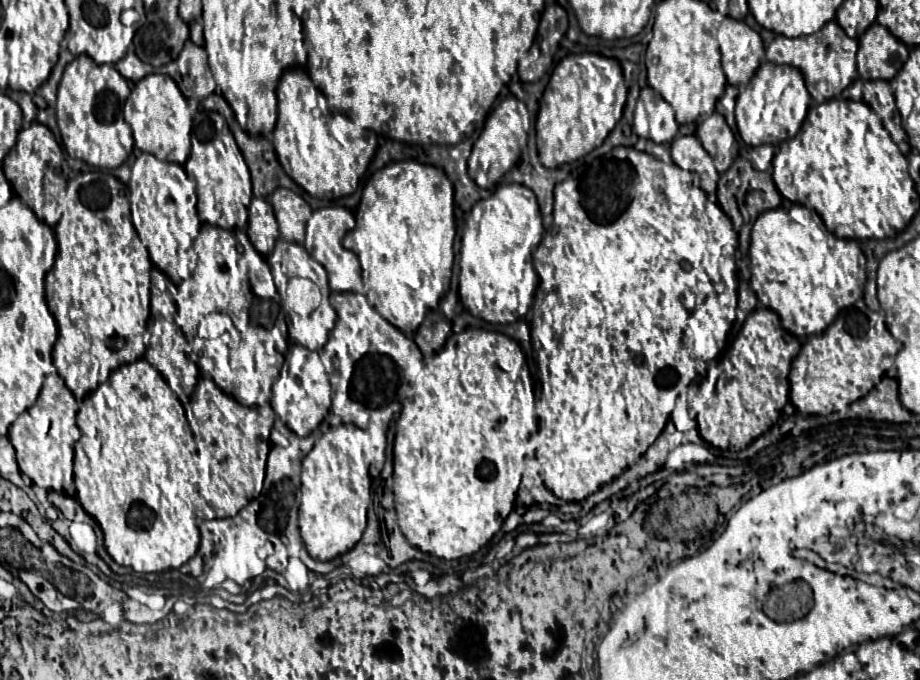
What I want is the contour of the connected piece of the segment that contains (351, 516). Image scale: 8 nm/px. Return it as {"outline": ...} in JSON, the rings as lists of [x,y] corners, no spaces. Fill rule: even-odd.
{"outline":[[[353,424],[325,432],[303,458],[299,530],[309,556],[329,562],[349,552],[363,536],[371,502],[371,478],[363,460],[363,430]]]}

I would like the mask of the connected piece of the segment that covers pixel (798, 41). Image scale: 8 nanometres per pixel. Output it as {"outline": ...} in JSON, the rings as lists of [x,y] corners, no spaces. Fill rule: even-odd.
{"outline":[[[831,20],[811,36],[801,36],[801,38],[777,36],[767,48],[767,60],[775,64],[789,64],[799,68],[805,76],[811,98],[819,104],[841,96],[841,92],[859,78],[857,62],[855,62],[857,46],[859,46],[857,40],[843,34],[843,28],[835,20]]]}

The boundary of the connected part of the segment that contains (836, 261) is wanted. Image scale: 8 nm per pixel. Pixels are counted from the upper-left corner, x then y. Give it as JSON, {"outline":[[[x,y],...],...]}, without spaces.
{"outline":[[[783,208],[767,210],[755,220],[748,257],[751,288],[757,298],[779,314],[785,330],[799,338],[823,332],[843,308],[863,296],[865,256],[861,246],[855,240],[837,238],[827,230],[823,230],[821,244],[817,244],[811,230],[793,222]]]}

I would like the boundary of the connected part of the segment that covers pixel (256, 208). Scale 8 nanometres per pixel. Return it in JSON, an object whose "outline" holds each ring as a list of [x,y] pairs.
{"outline":[[[253,198],[251,206],[249,206],[246,233],[249,240],[251,240],[251,244],[255,246],[255,250],[261,252],[263,258],[265,258],[265,256],[262,254],[271,254],[271,250],[273,250],[273,246],[275,246],[275,240],[277,240],[277,236],[279,236],[279,230],[277,230],[277,220],[275,220],[275,214],[273,214],[273,210],[271,210],[271,204],[269,204],[265,198]]]}

